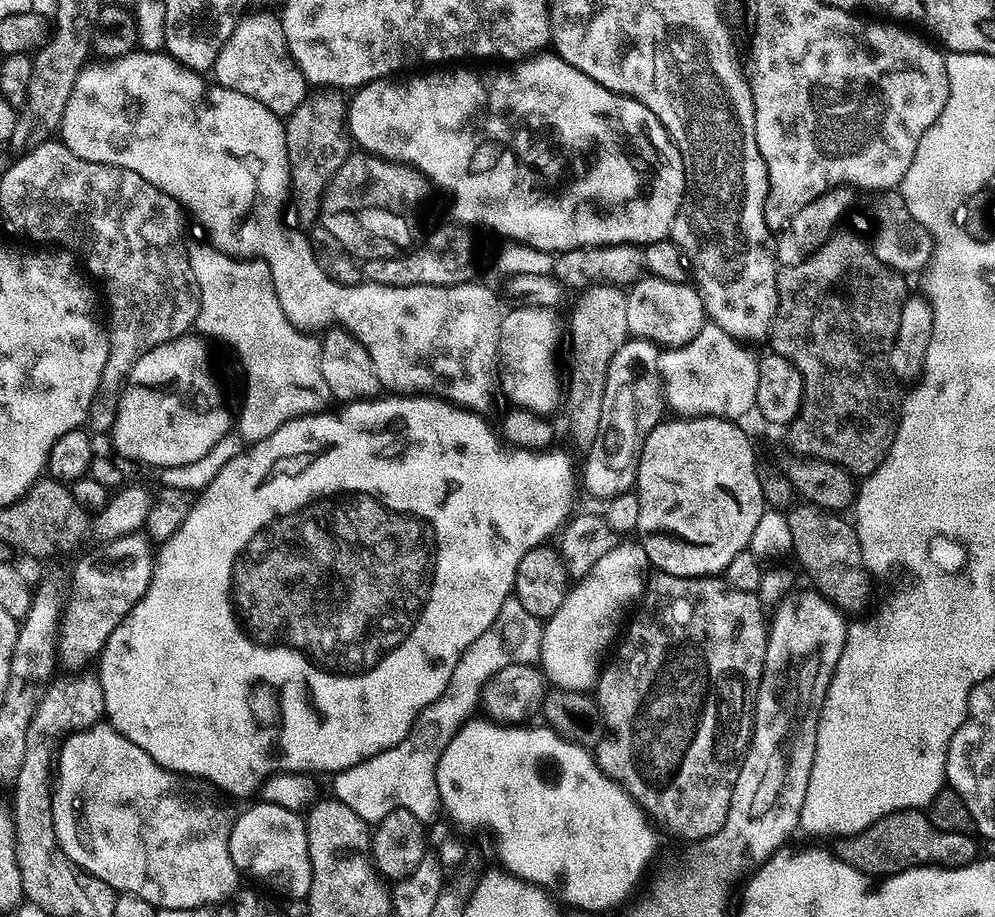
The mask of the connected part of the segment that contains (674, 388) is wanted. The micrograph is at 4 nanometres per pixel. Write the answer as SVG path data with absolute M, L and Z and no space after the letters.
M706 322L691 342L682 348L669 348L660 354L660 378L664 398L677 417L719 416L721 420L739 421L756 408L756 395L762 369L747 352L745 345L722 326Z

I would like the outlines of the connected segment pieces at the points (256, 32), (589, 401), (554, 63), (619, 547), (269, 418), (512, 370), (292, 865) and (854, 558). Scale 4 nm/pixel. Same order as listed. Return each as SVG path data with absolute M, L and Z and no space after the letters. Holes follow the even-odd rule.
M251 12L240 17L234 34L222 46L214 69L215 83L238 90L238 94L262 102L274 115L287 118L308 96L310 85L288 52L281 17L276 12Z
M602 284L602 285L593 285L589 289L585 289L579 296L581 296L580 301L577 302L573 312L572 318L570 320L570 332L568 328L568 338L570 336L570 348L572 350L572 362L570 364L570 382L567 381L566 384L566 391L565 391L565 400L564 400L564 410L566 408L566 418L568 420L568 432L570 434L570 438L572 440L572 444L575 450L580 453L580 456L586 456L593 448L594 440L598 437L598 427L599 423L602 420L602 399L603 395L606 392L606 375L607 371L610 366L610 361L614 358L614 354L618 352L625 344L625 342L630 338L630 330L629 326L627 325L627 309L626 309L626 302L628 301L627 293L617 285L609 285L609 284Z
M533 54L511 66L484 68L481 72L464 68L468 66L444 66L439 70L420 70L403 78L372 80L355 89L347 101L348 134L357 149L409 164L433 185L445 188L452 195L451 219L455 223L493 228L508 242L559 254L575 248L603 248L609 244L645 246L669 239L674 218L684 202L686 185L682 154L662 122L642 102L594 82L594 78L582 74L582 70L570 66L561 56L540 55L544 54ZM508 100L536 102L538 108L534 110L540 110L552 124L558 124L562 136L578 136L578 142L586 144L586 148L598 148L596 152L600 156L588 158L590 172L574 174L574 178L586 176L588 182L566 184L560 180L562 170L550 170L550 154L538 154L536 146L536 150L522 158L522 174L518 174L516 188L514 138L518 136L512 132L516 110L508 110Z
M618 542L610 554L594 562L590 574L579 577L567 589L564 601L542 628L544 632L538 664L555 687L574 692L595 689L605 659L604 651L612 639L617 639L630 609L643 597L649 572L648 556L639 542Z
M215 248L212 252L192 252L192 264L195 265L200 287L200 313L198 313L198 320L195 324L199 335L204 338L214 336L218 340L226 340L229 346L236 351L236 356L240 359L241 366L244 367L244 405L241 406L240 412L238 408L238 432L240 428L240 436L245 440L243 443L248 446L254 445L262 438L274 434L274 430L278 430L286 422L296 420L300 416L315 416L317 412L325 411L333 403L333 399L330 386L326 386L326 378L322 378L320 369L320 340L316 338L311 340L308 337L311 335L302 334L301 329L295 328L288 321L276 297L274 282L266 262L264 260L241 260L235 256L228 256L225 252L220 252Z
M516 306L510 310L512 311L509 313L507 311L500 321L499 350L497 352L499 389L503 395L505 393L509 396L515 407L548 416L557 406L559 409L564 392L556 366L560 338L564 336L563 329L561 332L557 313L553 309Z
M259 803L233 819L230 858L234 858L234 866L240 873L248 875L249 872L257 880L257 885L265 884L260 886L273 888L268 890L277 897L289 896L292 900L303 901L312 881L312 859L308 849L305 817L298 812L282 810L282 806Z
M807 502L797 503L787 517L793 538L794 559L812 579L811 587L845 614L862 611L872 596L874 576L864 565L855 527L849 521L847 524L843 515Z

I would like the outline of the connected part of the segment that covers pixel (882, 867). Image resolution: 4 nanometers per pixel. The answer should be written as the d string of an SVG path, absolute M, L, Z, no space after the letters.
M907 808L894 814L886 814L878 818L866 830L855 832L853 836L845 836L835 841L834 855L842 862L854 866L854 870L864 872L869 878L883 878L885 876L897 876L899 872L904 872L907 868L922 868L925 866L935 866L938 868L961 868L977 859L975 839L966 834L946 834L946 830L938 830L928 821L927 815L923 811L915 808Z

